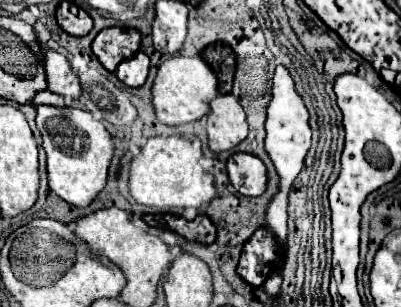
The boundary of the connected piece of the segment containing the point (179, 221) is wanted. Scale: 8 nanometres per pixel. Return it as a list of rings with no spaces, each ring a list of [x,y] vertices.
[[[170,215],[166,221],[166,227],[176,231],[188,241],[198,241],[198,243],[214,243],[216,241],[216,227],[206,215],[198,215],[194,221],[186,221],[184,217]]]

